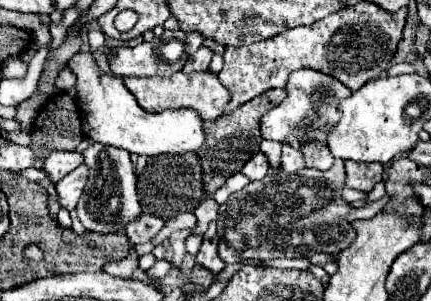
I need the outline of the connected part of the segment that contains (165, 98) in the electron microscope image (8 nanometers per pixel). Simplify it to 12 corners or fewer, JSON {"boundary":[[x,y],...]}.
{"boundary":[[215,74],[127,76],[123,84],[147,112],[193,108],[219,118],[229,90]]}

